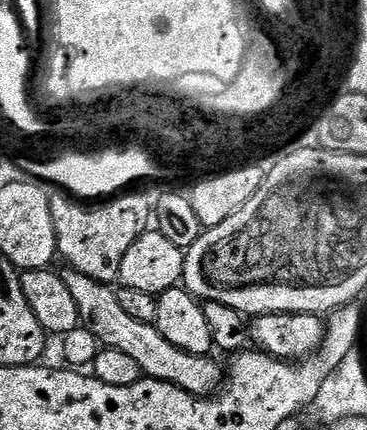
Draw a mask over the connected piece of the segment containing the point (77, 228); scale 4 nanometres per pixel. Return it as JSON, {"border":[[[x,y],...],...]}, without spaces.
{"border":[[[67,193],[51,195],[58,254],[67,262],[66,266],[70,270],[85,273],[85,277],[93,277],[93,281],[108,285],[118,280],[121,261],[125,261],[125,253],[129,253],[129,245],[133,245],[133,241],[137,241],[137,237],[141,237],[148,230],[153,219],[152,200],[147,200],[143,195],[131,194],[123,193],[94,205],[76,201]]]}

